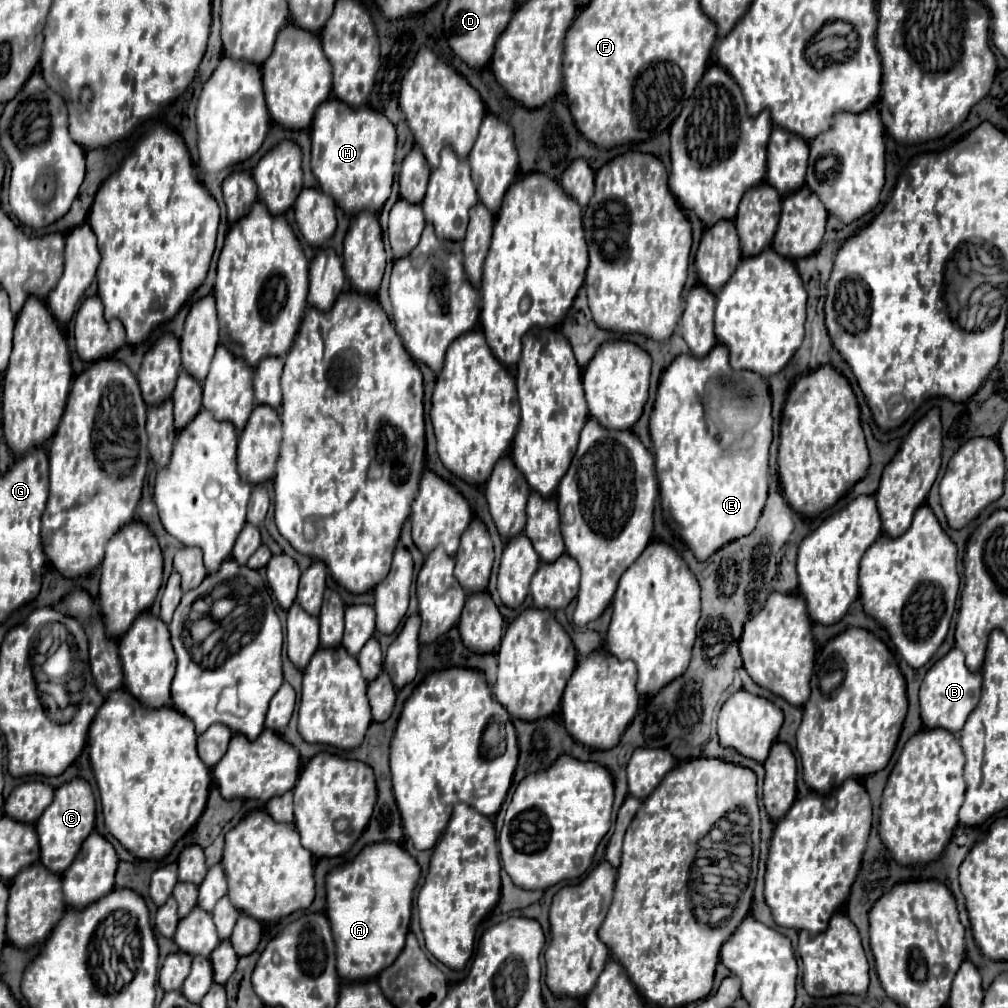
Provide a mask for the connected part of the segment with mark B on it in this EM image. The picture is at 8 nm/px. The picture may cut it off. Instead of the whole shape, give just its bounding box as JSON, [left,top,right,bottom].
[919,648,981,734]

